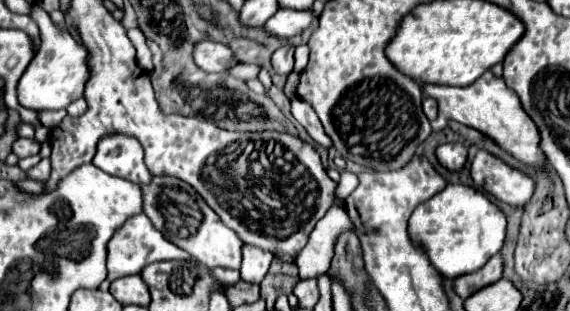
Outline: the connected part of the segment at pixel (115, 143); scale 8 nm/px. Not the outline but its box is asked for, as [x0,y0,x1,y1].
[94,133,152,185]

